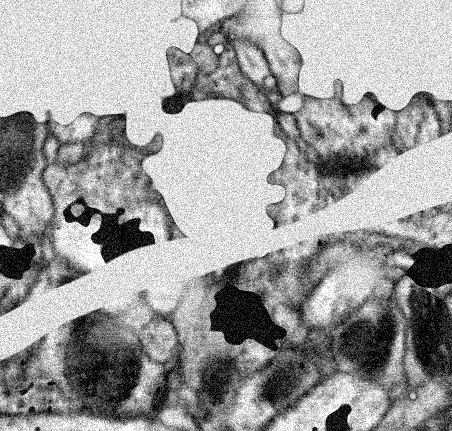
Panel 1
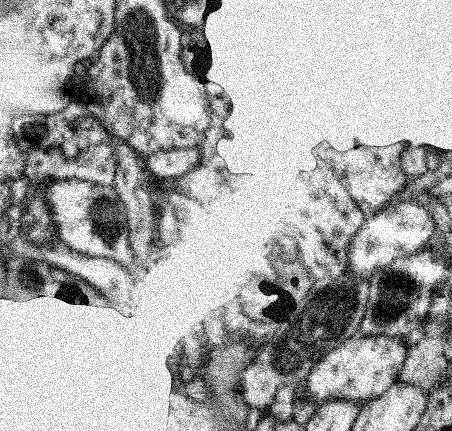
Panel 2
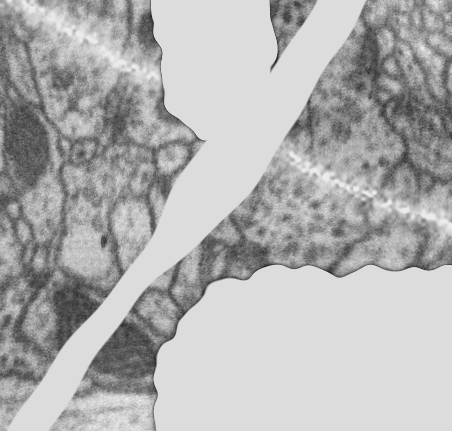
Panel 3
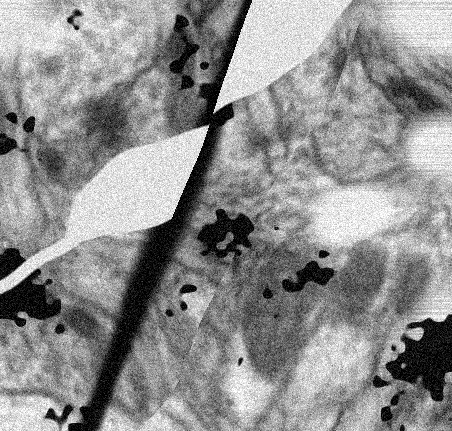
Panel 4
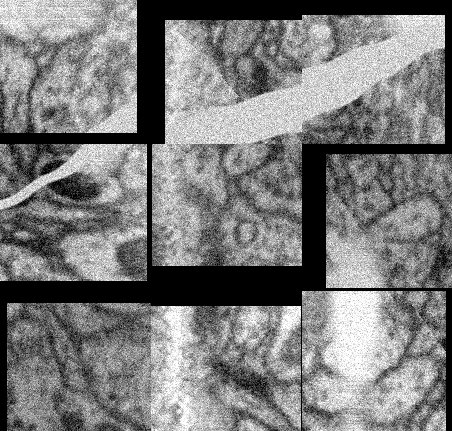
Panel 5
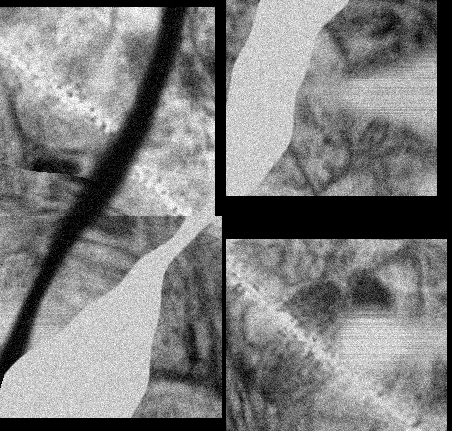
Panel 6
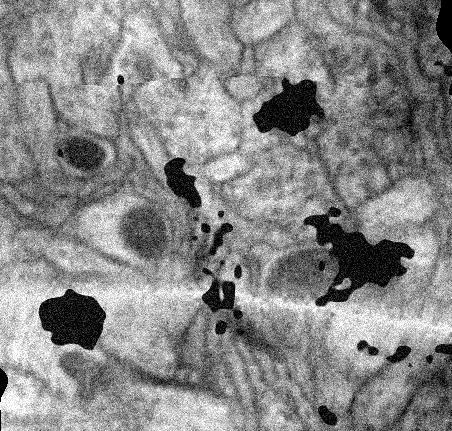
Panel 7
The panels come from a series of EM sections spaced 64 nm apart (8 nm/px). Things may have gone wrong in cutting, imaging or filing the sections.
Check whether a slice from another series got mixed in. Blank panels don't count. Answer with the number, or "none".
none

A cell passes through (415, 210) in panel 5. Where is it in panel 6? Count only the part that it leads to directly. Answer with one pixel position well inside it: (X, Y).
(367, 246)

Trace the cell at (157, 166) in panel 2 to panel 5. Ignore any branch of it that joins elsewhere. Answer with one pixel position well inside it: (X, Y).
(253, 152)

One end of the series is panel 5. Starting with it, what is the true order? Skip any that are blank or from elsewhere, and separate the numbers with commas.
5, 7, 6, 2, 4, 3, 1

